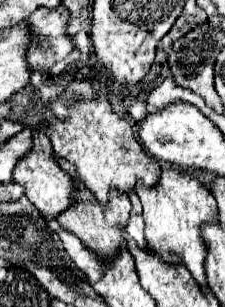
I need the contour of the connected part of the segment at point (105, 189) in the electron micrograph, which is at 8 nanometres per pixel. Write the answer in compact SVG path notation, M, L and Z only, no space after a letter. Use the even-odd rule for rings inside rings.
M95 79L93 87L101 93L101 97L93 103L81 103L65 121L47 121L47 137L53 143L53 151L75 165L79 179L85 181L85 187L97 197L101 205L109 203L109 191L117 189L121 193L129 193L135 189L137 181L143 181L145 187L155 187L159 183L161 165L155 157L147 155L141 143L135 139L131 125L121 119L105 97L101 83Z

